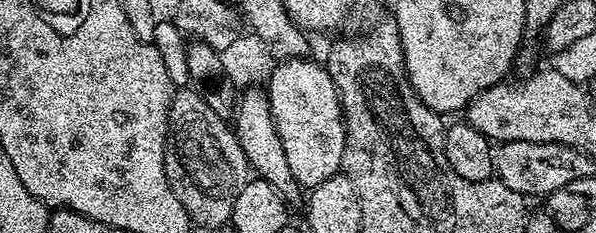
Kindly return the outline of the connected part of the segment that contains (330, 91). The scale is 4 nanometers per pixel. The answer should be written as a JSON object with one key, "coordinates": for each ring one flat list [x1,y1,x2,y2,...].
{"coordinates":[[307,57,277,61,266,78,266,93,276,131,282,149,286,151,290,172,294,172,294,180,301,188,311,188,322,184,322,180,330,180,330,176,341,173,344,164,344,114,340,110,340,97,327,69,321,63,319,66,316,62,308,61]]}

